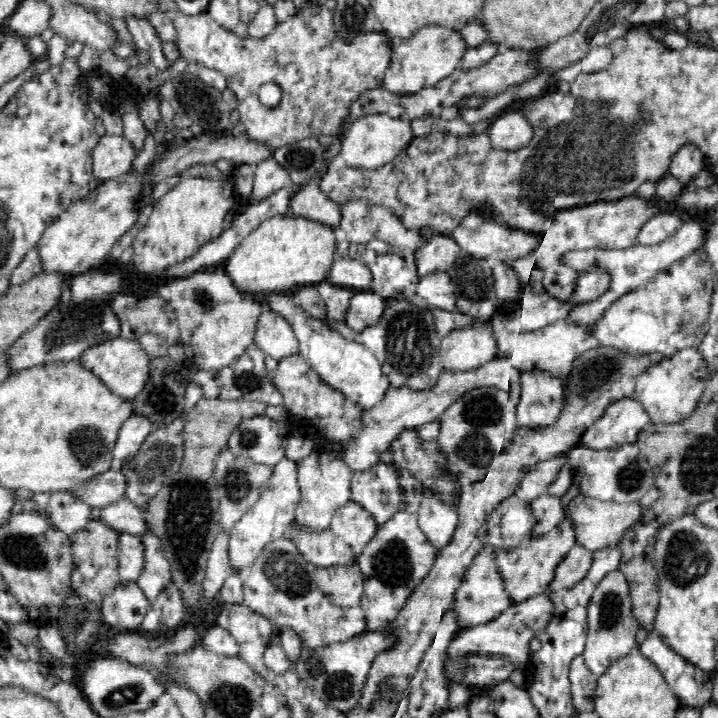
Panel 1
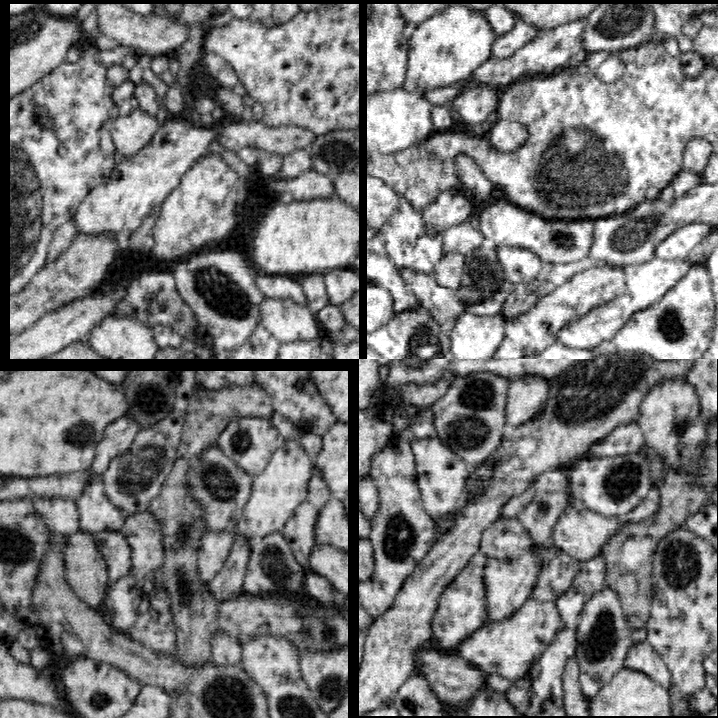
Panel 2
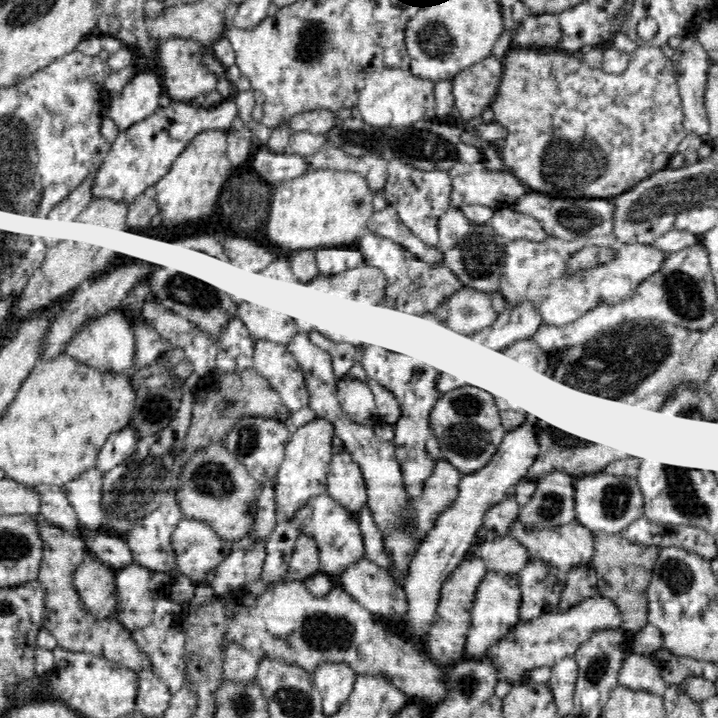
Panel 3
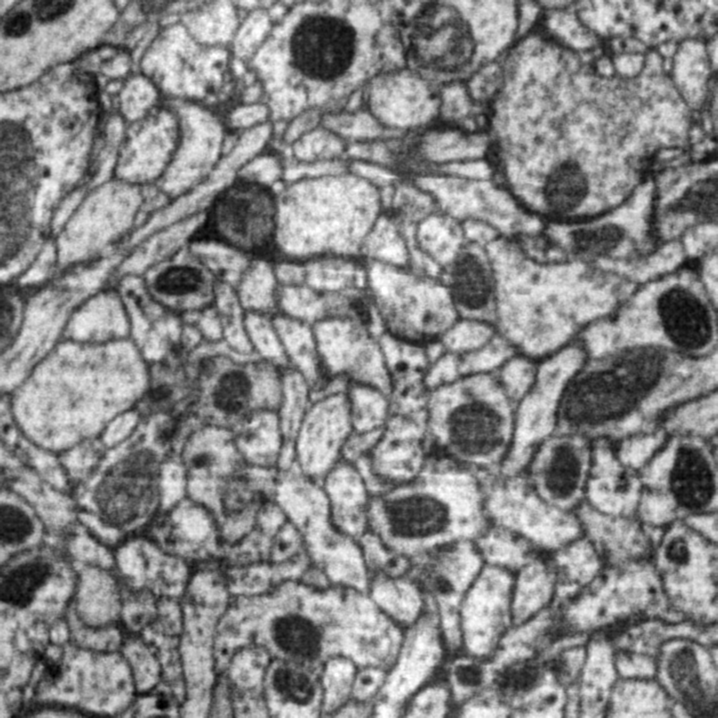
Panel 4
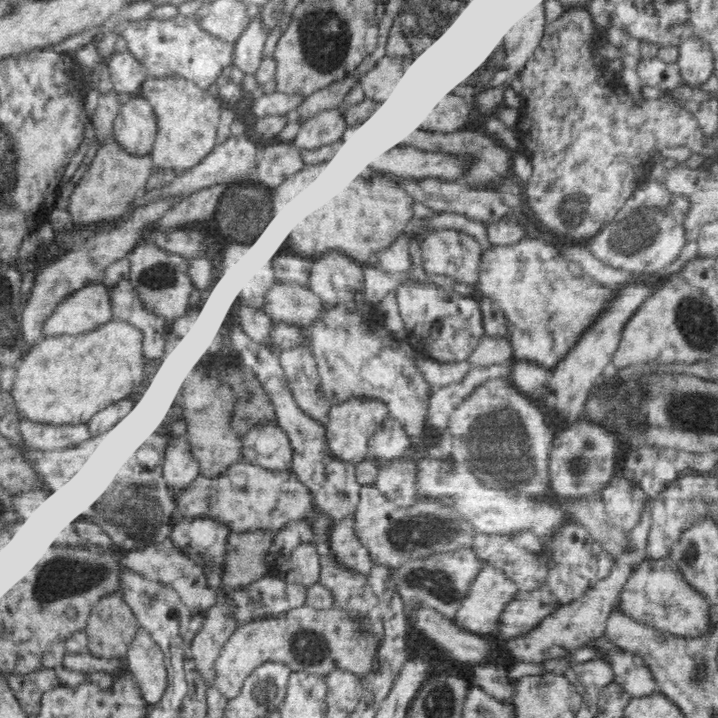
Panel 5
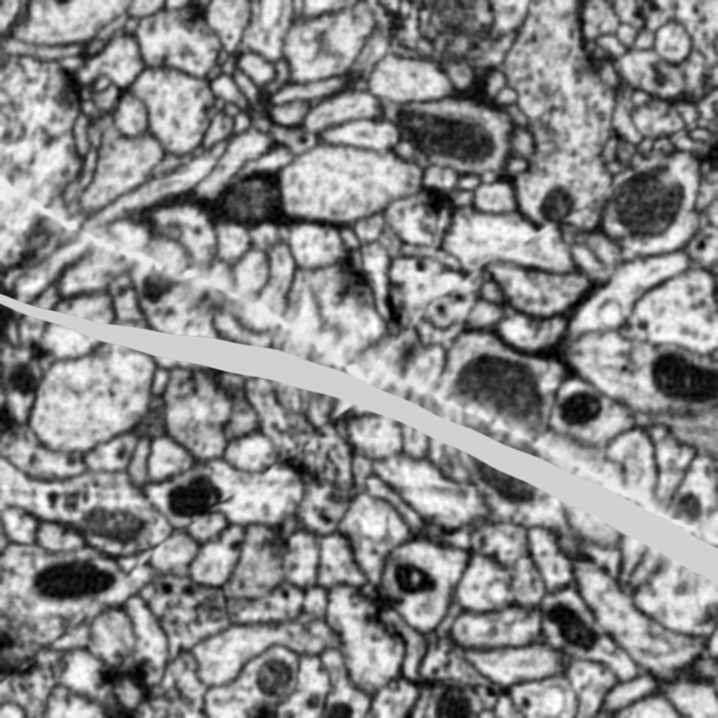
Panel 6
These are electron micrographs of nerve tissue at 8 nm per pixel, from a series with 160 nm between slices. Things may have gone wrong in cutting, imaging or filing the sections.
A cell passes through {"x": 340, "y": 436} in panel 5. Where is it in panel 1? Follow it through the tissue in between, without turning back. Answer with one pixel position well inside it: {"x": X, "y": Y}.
{"x": 277, "y": 509}

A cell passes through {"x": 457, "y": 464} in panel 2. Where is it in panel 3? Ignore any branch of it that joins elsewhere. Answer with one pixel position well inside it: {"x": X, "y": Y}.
{"x": 409, "y": 375}

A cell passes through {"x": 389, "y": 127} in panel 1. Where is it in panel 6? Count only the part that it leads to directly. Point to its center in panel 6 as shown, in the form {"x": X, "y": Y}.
{"x": 395, "y": 80}

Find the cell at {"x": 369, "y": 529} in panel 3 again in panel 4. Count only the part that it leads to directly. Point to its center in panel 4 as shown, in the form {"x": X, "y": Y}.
{"x": 379, "y": 559}

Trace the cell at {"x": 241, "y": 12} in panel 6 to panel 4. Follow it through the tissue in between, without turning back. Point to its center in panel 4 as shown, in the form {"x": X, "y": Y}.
{"x": 215, "y": 23}

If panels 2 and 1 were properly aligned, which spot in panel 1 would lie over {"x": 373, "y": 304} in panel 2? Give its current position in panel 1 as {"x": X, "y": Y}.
{"x": 362, "y": 313}

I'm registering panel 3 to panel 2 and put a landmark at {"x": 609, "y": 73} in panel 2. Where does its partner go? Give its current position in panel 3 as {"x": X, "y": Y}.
{"x": 603, "y": 67}

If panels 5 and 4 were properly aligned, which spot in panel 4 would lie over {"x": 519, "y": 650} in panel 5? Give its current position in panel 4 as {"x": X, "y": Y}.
{"x": 512, "y": 644}

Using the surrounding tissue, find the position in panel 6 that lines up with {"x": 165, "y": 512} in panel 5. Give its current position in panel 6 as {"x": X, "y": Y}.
{"x": 150, "y": 518}

